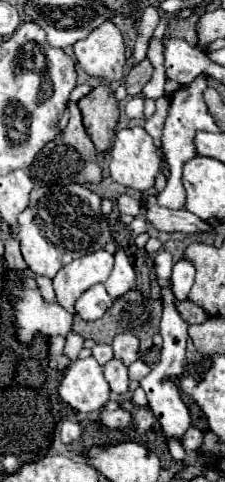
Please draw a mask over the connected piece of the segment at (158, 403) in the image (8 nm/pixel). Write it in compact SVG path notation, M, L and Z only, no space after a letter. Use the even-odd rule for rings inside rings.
M162 249L158 255L156 255L156 261L154 261L154 267L156 267L156 275L158 275L158 283L160 283L160 289L162 289L162 299L164 299L164 313L162 313L162 321L160 321L160 335L164 339L164 345L162 345L162 357L160 357L160 363L152 367L152 371L140 381L140 387L146 391L146 397L148 397L148 407L152 409L154 417L158 419L158 423L162 425L162 431L166 437L174 437L178 441L182 441L186 429L190 427L190 415L188 415L188 409L186 405L182 403L180 399L180 391L174 383L176 377L182 375L184 371L184 351L186 351L186 341L188 341L188 323L178 315L176 307L174 307L174 295L170 291L168 285L168 279L170 279L170 271L172 271L172 255Z

